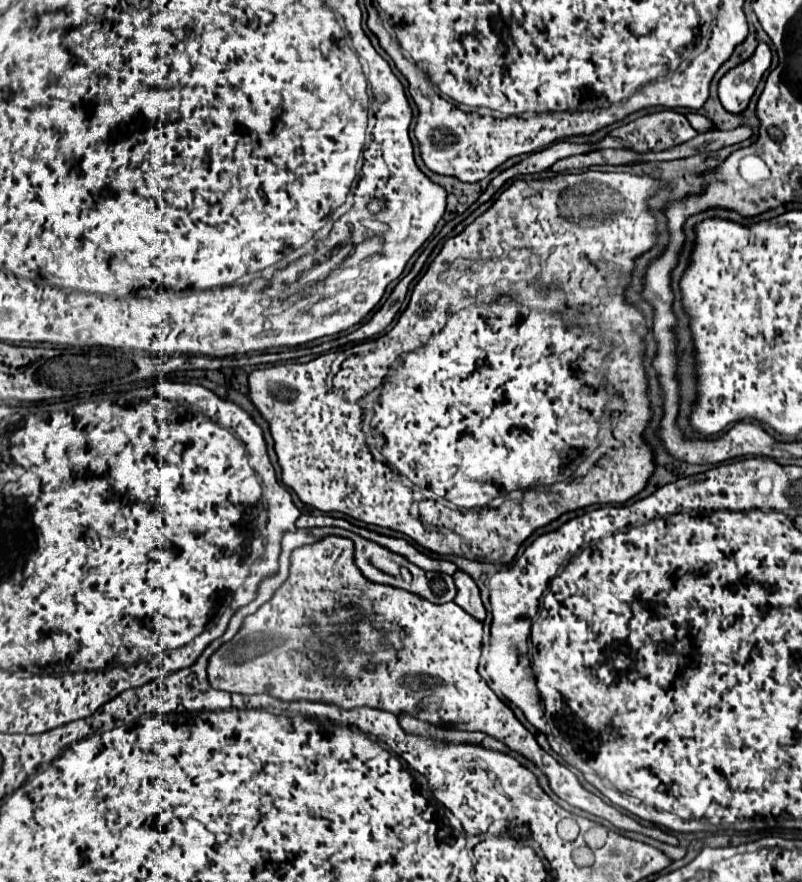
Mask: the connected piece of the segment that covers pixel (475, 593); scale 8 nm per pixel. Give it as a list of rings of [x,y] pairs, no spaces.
[[[457,571],[453,575],[453,579],[455,579],[455,585],[457,585],[457,595],[455,595],[453,601],[463,611],[467,611],[471,617],[475,617],[477,621],[485,621],[485,607],[483,607],[479,587],[475,585],[475,581],[463,571]]]

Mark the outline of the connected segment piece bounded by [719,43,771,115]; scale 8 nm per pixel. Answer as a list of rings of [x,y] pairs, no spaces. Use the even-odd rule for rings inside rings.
[[[759,43],[757,51],[751,59],[737,65],[735,69],[731,69],[719,81],[719,99],[729,113],[741,115],[747,109],[747,105],[749,105],[763,73],[769,69],[769,65],[771,65],[771,49],[767,43]]]

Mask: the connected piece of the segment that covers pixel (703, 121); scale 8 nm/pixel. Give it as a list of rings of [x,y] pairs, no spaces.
[[[689,113],[689,115],[687,115],[687,119],[689,119],[691,127],[693,127],[697,133],[707,133],[707,131],[711,131],[711,129],[713,129],[711,119],[707,119],[707,117],[699,115],[699,113]]]

